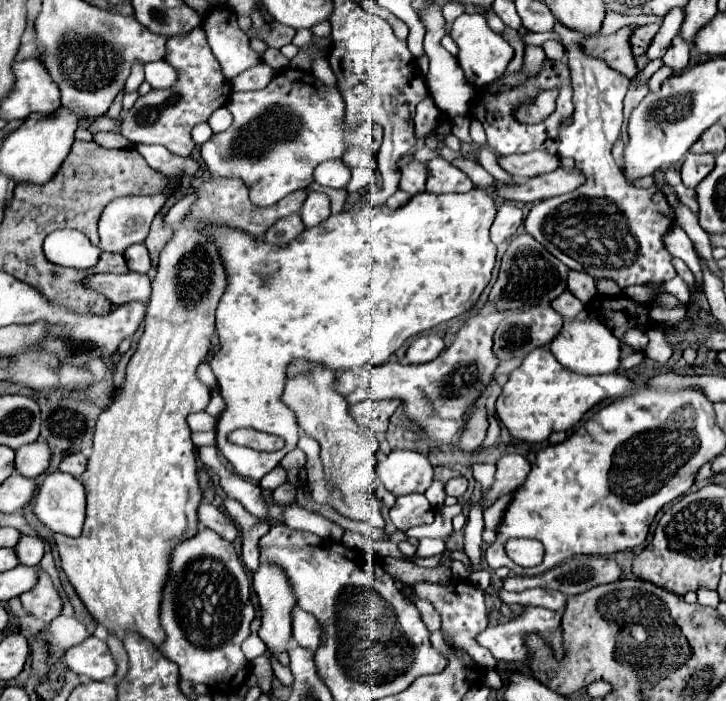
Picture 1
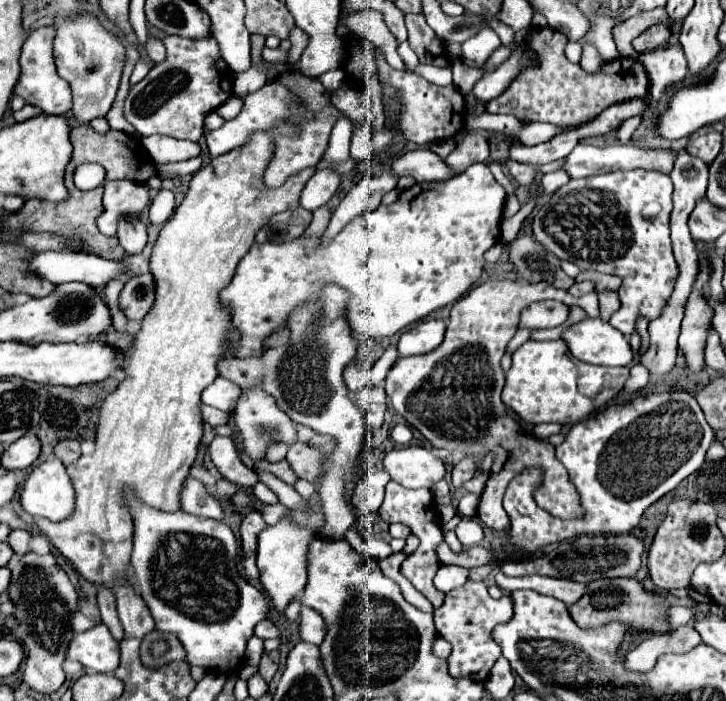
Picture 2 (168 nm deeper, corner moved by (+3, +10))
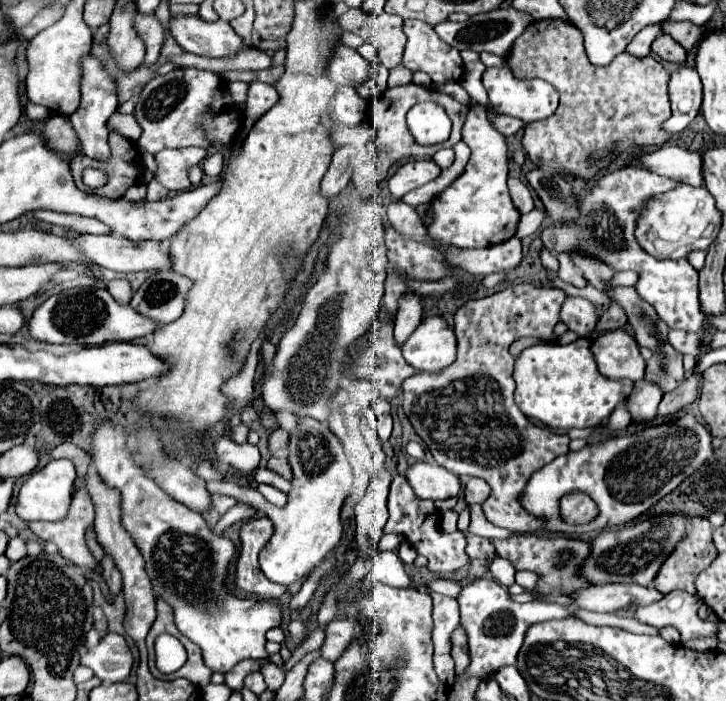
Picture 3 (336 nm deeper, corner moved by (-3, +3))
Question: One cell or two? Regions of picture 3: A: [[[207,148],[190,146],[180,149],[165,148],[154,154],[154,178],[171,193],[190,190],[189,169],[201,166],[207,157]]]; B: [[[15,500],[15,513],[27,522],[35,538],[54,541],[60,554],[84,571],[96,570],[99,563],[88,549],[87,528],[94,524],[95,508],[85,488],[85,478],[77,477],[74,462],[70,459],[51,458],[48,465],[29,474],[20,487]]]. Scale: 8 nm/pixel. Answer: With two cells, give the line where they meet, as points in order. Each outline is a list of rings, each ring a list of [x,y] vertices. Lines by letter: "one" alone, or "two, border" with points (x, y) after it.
A: one
B: two, border (77, 477), (74, 480), (72, 498), (63, 517), (53, 521), (29, 520), (27, 522)

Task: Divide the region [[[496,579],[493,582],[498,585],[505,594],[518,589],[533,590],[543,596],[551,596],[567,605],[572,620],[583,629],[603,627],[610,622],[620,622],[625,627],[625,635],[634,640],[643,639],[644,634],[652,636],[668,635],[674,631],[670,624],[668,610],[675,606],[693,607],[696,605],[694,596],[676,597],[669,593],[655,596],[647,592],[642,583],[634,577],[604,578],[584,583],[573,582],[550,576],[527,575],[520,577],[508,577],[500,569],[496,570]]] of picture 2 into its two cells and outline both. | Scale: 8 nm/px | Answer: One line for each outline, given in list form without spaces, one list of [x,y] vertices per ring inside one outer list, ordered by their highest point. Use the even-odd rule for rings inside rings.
[[[500,569],[496,570],[496,579],[493,582],[498,585],[505,594],[518,589],[533,590],[543,596],[551,596],[569,606],[578,602],[585,591],[584,583],[573,582],[550,576],[527,575],[520,577],[508,577]]]
[[[619,577],[619,578],[604,578],[587,582],[582,598],[578,602],[567,607],[572,620],[583,629],[593,629],[595,627],[603,627],[610,622],[620,622],[625,627],[625,635],[631,636],[634,640],[643,639],[644,634],[651,634],[652,636],[668,635],[674,631],[674,627],[670,624],[668,610],[675,606],[693,607],[696,605],[694,596],[686,595],[686,597],[676,597],[669,593],[666,595],[655,596],[647,592],[642,583],[634,577]]]

